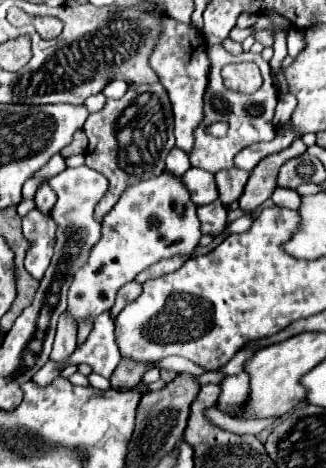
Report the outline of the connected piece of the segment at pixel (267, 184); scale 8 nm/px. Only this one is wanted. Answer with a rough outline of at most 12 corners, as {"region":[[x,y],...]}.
{"region":[[296,140],[264,158],[252,172],[240,208],[254,212],[276,190],[284,162],[306,152]]}

